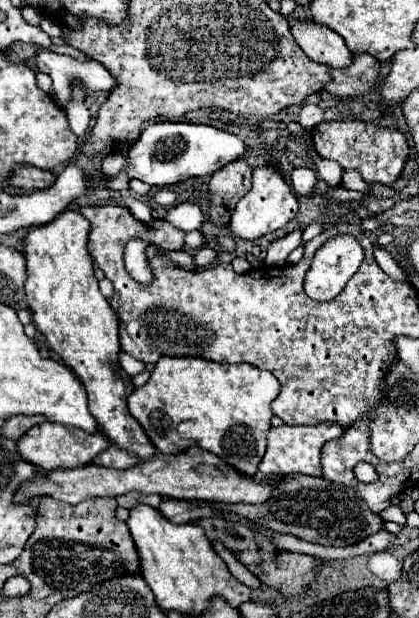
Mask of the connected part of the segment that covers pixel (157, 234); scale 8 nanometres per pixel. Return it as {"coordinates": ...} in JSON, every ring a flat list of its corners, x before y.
{"coordinates":[[162,219,153,220,148,224,150,228,150,242,156,242,162,248,182,248,185,232,174,228]]}

